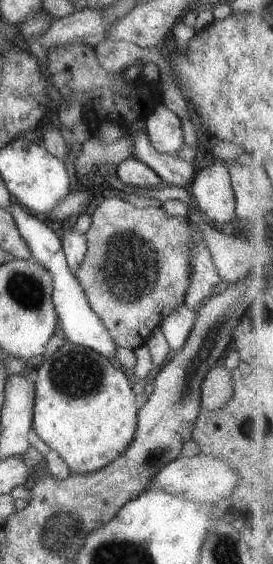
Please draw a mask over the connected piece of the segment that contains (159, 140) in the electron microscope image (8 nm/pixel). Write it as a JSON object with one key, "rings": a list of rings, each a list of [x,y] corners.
{"rings":[[[163,104],[154,108],[145,133],[151,147],[158,153],[175,154],[184,143],[180,120]]]}

